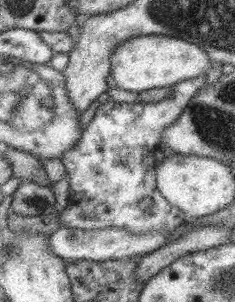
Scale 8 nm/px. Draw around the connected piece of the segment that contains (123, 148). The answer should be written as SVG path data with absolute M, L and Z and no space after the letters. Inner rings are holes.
M207 74L197 76L195 80L183 80L170 87L170 96L155 102L148 103L117 103L107 101L96 109L95 116L83 129L79 143L64 157L69 173L69 203L61 212L59 221L62 226L80 229L123 228L132 233L145 233L155 230L171 232L188 217L183 211L173 206L160 192L156 185L156 166L160 161L161 135L165 128L179 120L179 115L187 108L189 102L206 86ZM149 197L152 206L142 209L139 200Z

